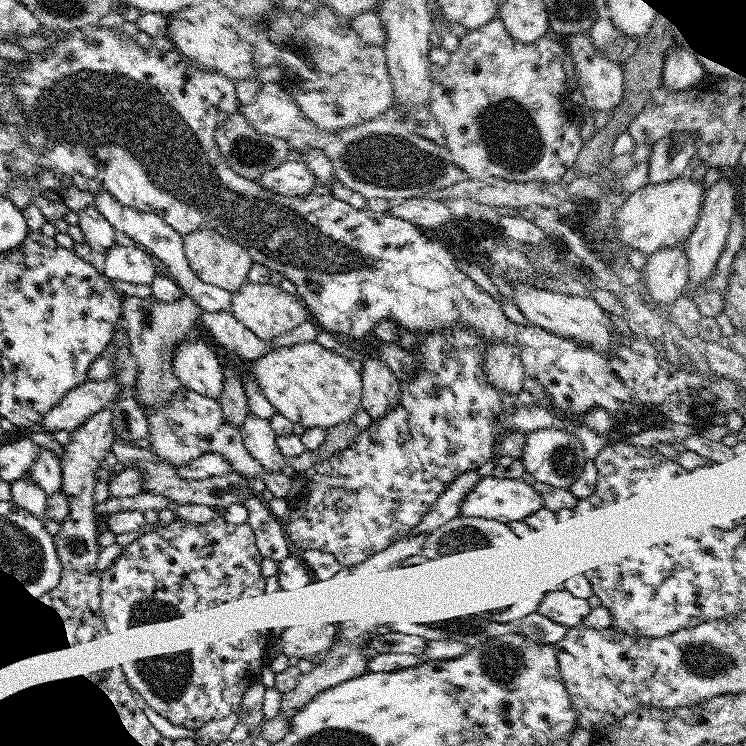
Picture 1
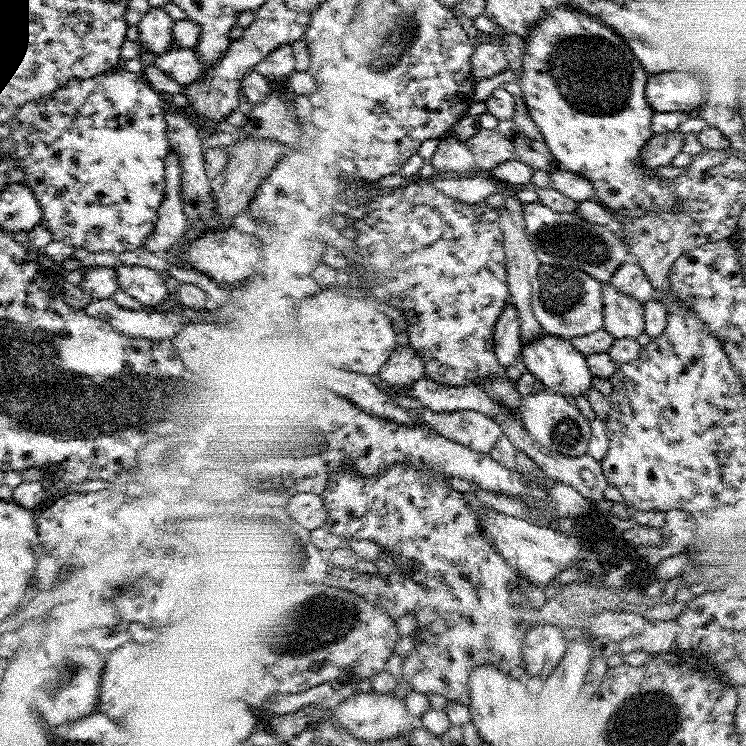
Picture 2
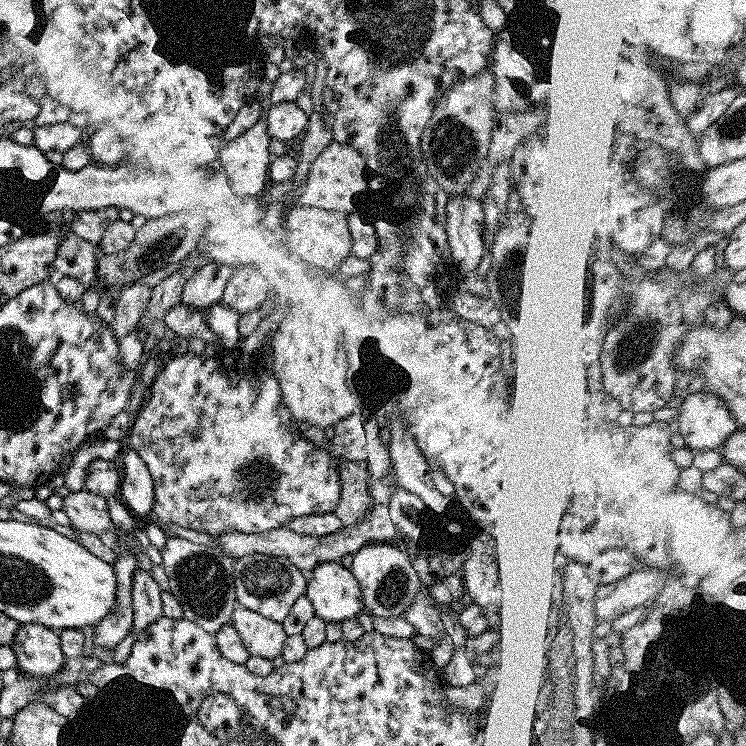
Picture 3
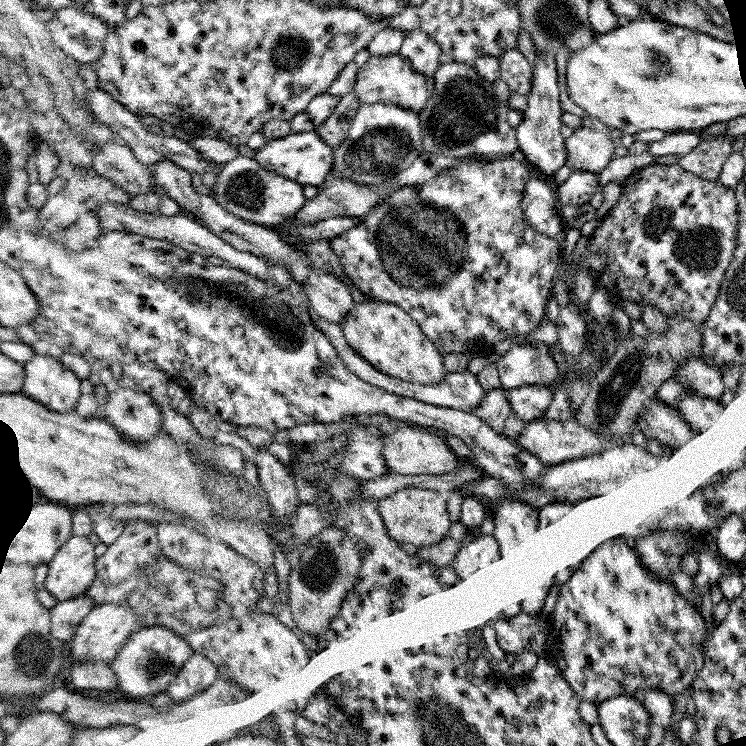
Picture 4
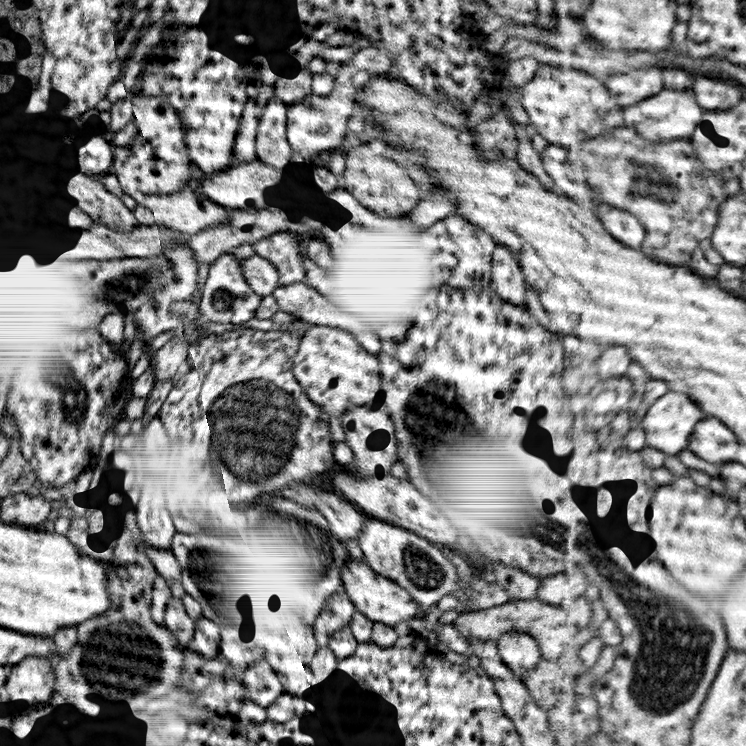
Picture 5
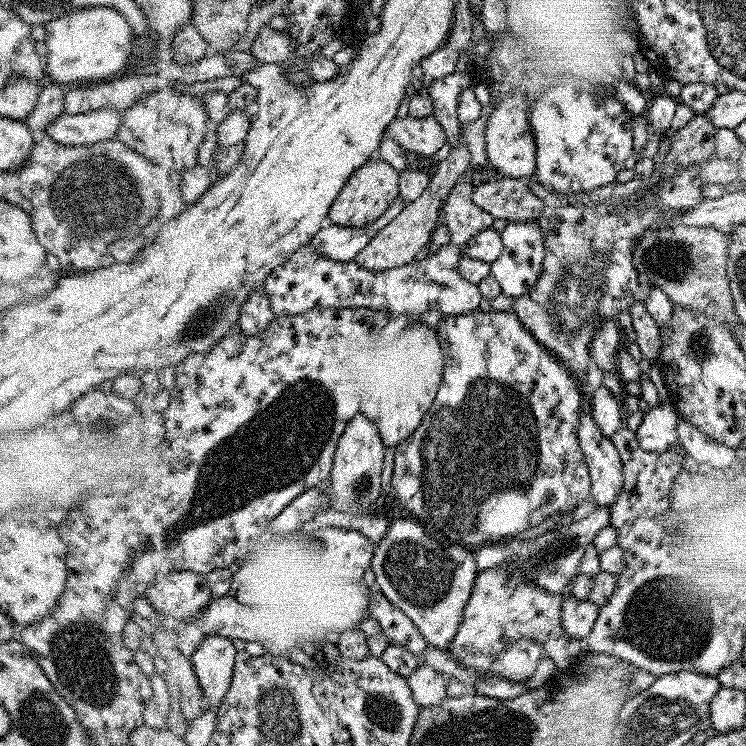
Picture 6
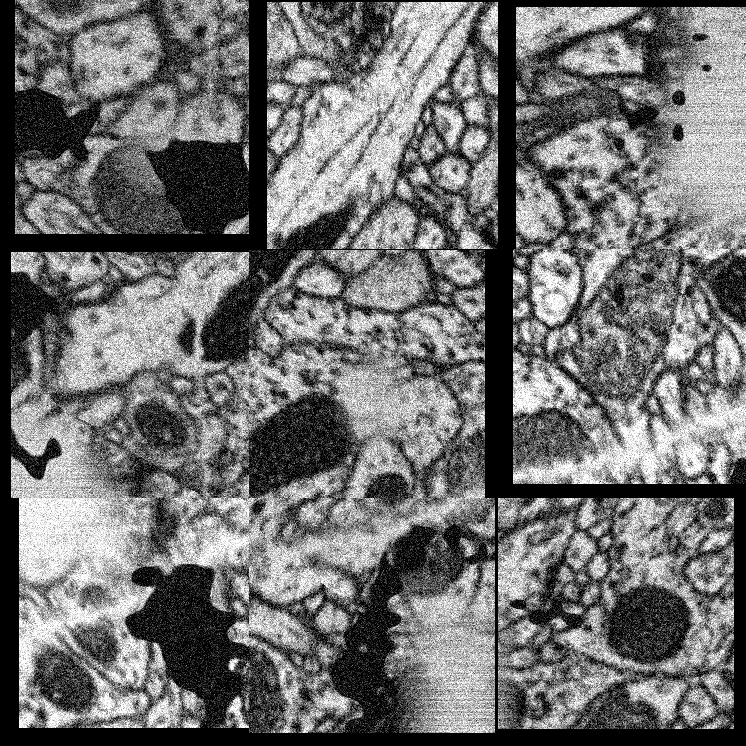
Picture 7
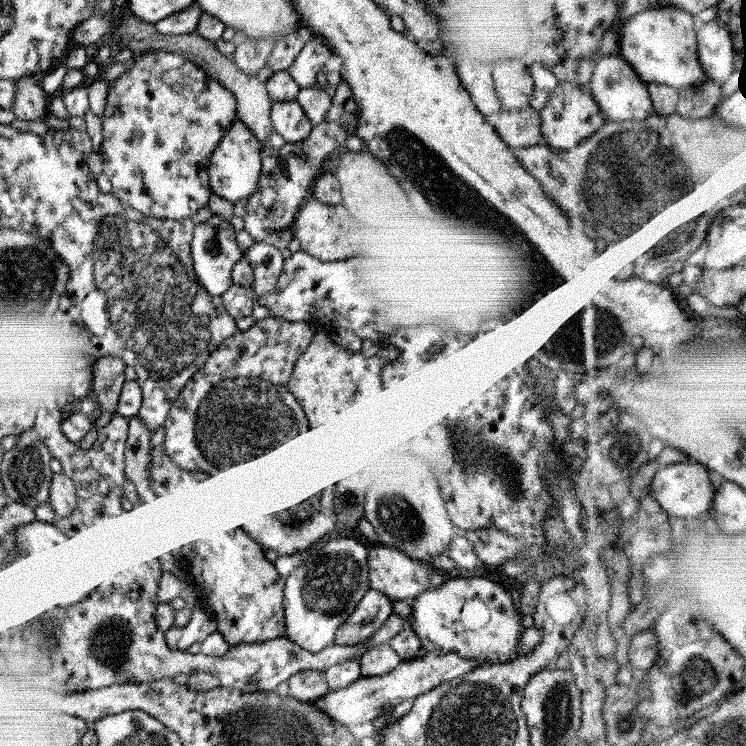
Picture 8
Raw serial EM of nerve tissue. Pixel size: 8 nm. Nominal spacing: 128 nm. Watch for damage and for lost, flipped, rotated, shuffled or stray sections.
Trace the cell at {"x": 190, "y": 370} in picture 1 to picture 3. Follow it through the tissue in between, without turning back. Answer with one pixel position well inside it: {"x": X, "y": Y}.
{"x": 246, "y": 158}

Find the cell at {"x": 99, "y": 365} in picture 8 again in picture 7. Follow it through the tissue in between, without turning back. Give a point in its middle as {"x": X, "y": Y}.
{"x": 668, "y": 390}

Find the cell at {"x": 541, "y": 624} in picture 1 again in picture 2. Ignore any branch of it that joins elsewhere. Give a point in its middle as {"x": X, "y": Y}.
{"x": 630, "y": 280}

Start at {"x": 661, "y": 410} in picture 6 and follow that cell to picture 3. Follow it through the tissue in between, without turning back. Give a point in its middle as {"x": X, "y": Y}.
{"x": 103, "y": 477}

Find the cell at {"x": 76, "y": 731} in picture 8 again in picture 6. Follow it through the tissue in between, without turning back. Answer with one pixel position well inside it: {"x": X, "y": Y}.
{"x": 728, "y": 712}

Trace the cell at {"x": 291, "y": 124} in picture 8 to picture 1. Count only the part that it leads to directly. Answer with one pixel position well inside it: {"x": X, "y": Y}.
{"x": 132, "y": 264}

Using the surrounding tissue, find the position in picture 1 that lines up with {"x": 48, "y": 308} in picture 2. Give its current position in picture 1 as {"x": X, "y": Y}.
{"x": 74, "y": 182}

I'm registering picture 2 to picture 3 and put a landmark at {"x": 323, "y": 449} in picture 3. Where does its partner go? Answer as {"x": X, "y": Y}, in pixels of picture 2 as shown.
{"x": 424, "y": 345}

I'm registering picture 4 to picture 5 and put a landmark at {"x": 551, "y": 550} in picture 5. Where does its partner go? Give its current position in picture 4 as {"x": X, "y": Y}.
{"x": 119, "y": 255}

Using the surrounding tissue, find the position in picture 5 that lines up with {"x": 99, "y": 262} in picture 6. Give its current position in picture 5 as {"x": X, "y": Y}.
{"x": 652, "y": 250}

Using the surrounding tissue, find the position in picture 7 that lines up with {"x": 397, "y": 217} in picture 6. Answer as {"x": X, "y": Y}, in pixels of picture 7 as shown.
{"x": 385, "y": 264}

